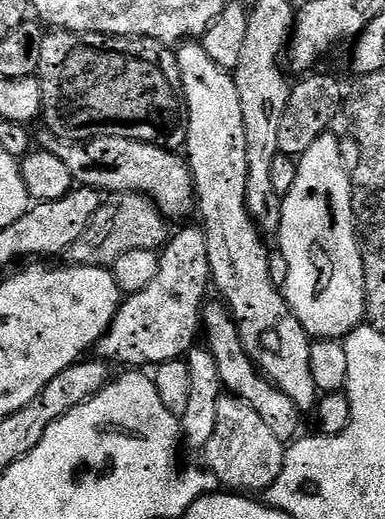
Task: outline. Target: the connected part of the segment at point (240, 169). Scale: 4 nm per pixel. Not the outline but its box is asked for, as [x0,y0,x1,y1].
[175,42,320,413]

